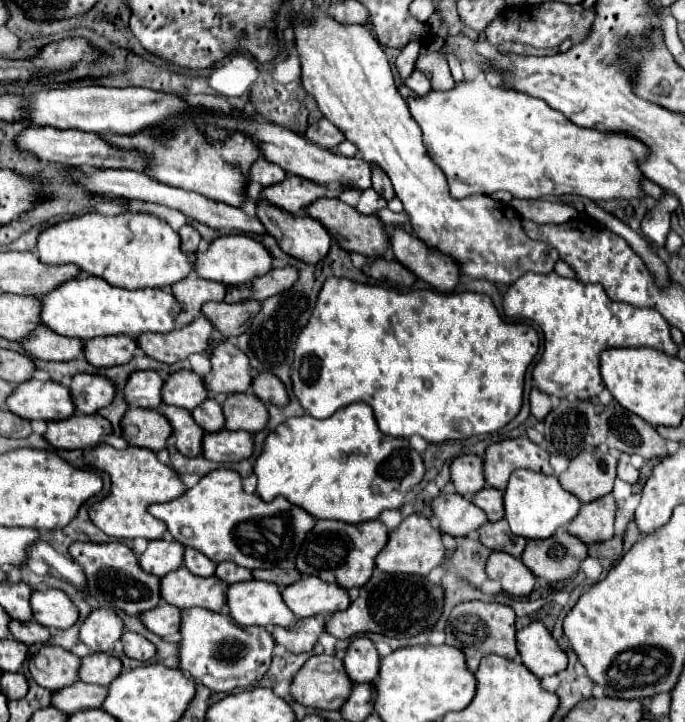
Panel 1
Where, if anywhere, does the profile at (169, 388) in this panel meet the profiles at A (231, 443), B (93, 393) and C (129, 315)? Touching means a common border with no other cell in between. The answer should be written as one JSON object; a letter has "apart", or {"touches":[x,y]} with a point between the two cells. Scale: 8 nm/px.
{"A":"apart","B":"apart","C":"apart"}

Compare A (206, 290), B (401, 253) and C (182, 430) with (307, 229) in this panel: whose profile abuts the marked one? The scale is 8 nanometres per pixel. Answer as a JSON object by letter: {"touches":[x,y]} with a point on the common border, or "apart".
{"A":"apart","B":"apart","C":"apart"}

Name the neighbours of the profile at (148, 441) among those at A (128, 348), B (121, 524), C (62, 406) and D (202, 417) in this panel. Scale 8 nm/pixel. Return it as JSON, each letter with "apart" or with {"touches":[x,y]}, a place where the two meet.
{"A":"apart","B":{"touches":[143,446]},"C":"apart","D":"apart"}

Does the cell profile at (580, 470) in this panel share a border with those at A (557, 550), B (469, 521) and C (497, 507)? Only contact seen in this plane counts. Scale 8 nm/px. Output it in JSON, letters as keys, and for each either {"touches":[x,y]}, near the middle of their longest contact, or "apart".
{"A":"apart","B":"apart","C":"apart"}

